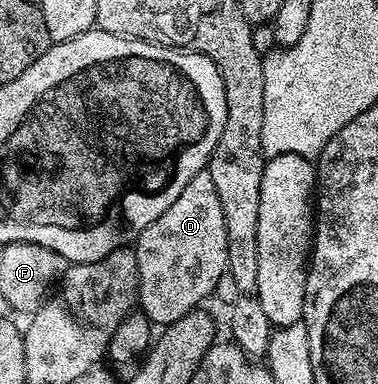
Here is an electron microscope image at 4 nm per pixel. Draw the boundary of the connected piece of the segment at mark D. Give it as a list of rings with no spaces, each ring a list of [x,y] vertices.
[[[206,170],[187,183],[177,202],[157,222],[138,233],[133,251],[139,275],[137,304],[152,325],[177,322],[177,318],[196,311],[202,305],[199,303],[214,293],[217,280],[227,271],[227,239],[221,198],[217,198],[213,178]]]

